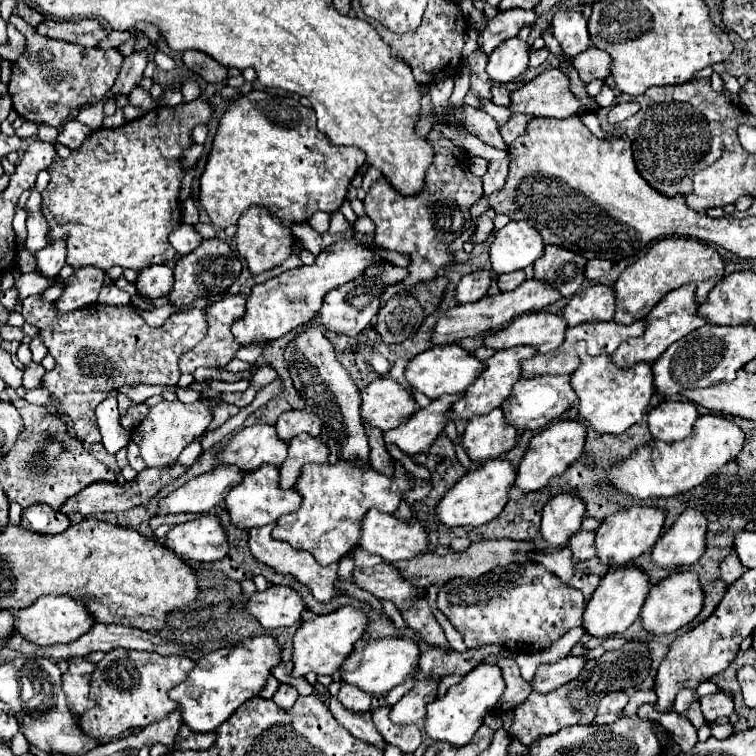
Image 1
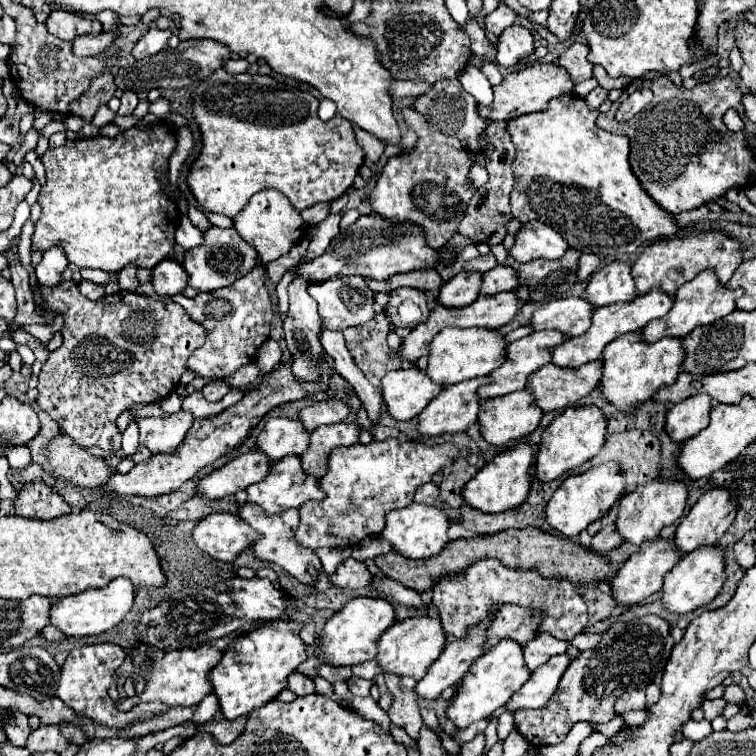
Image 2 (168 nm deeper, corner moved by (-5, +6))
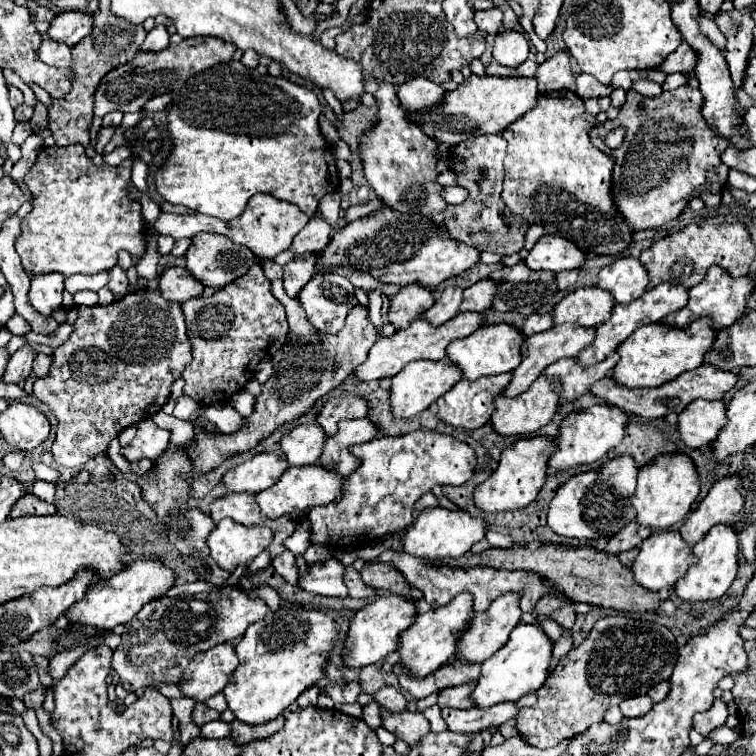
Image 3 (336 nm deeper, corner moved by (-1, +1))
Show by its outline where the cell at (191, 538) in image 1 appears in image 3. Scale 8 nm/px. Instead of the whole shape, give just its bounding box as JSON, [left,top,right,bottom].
[207,519,273,571]

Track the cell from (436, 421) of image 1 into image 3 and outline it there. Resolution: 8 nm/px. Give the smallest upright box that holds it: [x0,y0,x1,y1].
[437,373,511,431]

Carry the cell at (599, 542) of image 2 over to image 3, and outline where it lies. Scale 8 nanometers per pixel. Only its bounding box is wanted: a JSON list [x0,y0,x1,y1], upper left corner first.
[605,523,651,555]

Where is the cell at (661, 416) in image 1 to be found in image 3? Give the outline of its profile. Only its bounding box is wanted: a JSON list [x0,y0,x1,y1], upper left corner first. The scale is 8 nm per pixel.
[677,399,725,449]

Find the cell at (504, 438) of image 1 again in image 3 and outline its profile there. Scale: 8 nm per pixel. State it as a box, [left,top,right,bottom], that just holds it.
[491,375,559,437]

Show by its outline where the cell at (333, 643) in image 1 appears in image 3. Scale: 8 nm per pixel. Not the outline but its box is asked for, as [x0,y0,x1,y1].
[345,595,415,667]

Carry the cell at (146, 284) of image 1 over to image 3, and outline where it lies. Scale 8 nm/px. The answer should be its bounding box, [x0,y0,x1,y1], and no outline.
[159,267,203,303]

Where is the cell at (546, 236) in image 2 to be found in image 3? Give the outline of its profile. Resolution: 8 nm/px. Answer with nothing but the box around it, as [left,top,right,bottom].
[525,235,585,273]

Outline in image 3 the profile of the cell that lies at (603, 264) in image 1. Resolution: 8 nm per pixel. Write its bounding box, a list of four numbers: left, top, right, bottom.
[557,269,579,289]

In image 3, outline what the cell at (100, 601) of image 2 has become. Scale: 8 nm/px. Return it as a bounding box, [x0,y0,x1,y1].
[65,559,173,631]

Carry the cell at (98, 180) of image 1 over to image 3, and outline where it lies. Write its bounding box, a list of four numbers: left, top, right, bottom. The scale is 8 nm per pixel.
[17,145,149,277]

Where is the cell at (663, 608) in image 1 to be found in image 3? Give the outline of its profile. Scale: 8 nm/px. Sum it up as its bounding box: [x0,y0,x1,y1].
[675,525,739,603]

